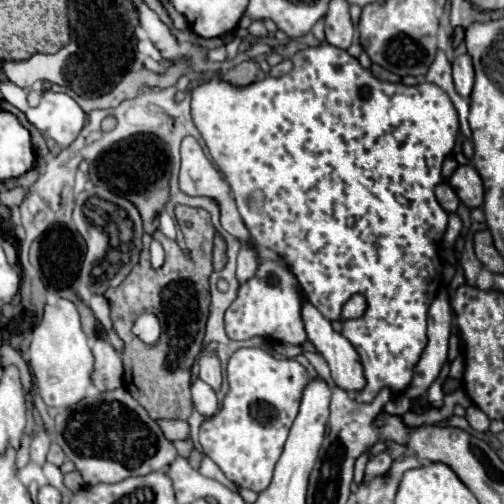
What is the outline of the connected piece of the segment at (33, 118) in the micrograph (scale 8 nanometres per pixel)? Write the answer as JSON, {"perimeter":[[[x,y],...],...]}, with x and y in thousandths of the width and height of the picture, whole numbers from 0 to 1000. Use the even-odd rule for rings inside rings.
{"perimeter":[[[91,181],[75,212],[56,212],[56,220],[44,224],[75,260],[103,272],[119,292],[135,292],[171,240],[171,224],[139,188],[107,181]]]}

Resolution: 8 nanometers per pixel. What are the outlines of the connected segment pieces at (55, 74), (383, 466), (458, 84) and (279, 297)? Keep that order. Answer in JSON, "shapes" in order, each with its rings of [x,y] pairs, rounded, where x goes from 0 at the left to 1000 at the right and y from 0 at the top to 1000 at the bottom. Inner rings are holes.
{"shapes":[[[[147,85],[123,93],[107,109],[67,105],[60,117],[48,117],[48,121],[12,121],[4,137],[12,153],[44,177],[60,177],[63,165],[71,161],[99,161],[99,165],[127,169],[131,157],[127,157],[123,137],[143,101],[151,101]]],[[[750,899],[734,907],[726,923],[726,938],[722,938],[722,962],[730,962],[746,942],[762,942],[774,923],[778,923],[778,907],[770,899]]],[[[929,105],[913,109],[897,125],[897,153],[901,153],[901,173],[905,181],[929,196],[933,181],[940,173],[940,133],[937,133],[937,113]]],[[[520,518],[512,526],[508,546],[476,569],[468,597],[452,609],[444,625],[448,661],[456,673],[468,677],[500,669],[532,669],[575,685],[599,685],[607,677],[607,657],[595,629],[595,613],[599,613],[599,585],[575,530],[556,518]]]]}

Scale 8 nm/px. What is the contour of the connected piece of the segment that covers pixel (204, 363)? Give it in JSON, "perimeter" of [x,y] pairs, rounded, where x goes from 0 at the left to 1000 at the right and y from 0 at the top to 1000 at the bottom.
{"perimeter":[[[413,685],[405,700],[397,704],[397,752],[421,764],[429,776],[437,772],[440,760],[440,732],[437,732],[437,712],[429,704],[429,685]]]}

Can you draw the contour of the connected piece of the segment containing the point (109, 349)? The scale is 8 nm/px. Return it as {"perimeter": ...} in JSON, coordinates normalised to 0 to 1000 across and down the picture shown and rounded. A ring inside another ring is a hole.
{"perimeter":[[[194,673],[183,688],[183,700],[187,700],[187,712],[190,712],[190,724],[187,724],[187,764],[202,776],[214,776],[214,772],[230,772],[242,764],[242,712],[238,704],[226,696],[226,688],[210,677],[210,673]]]}

